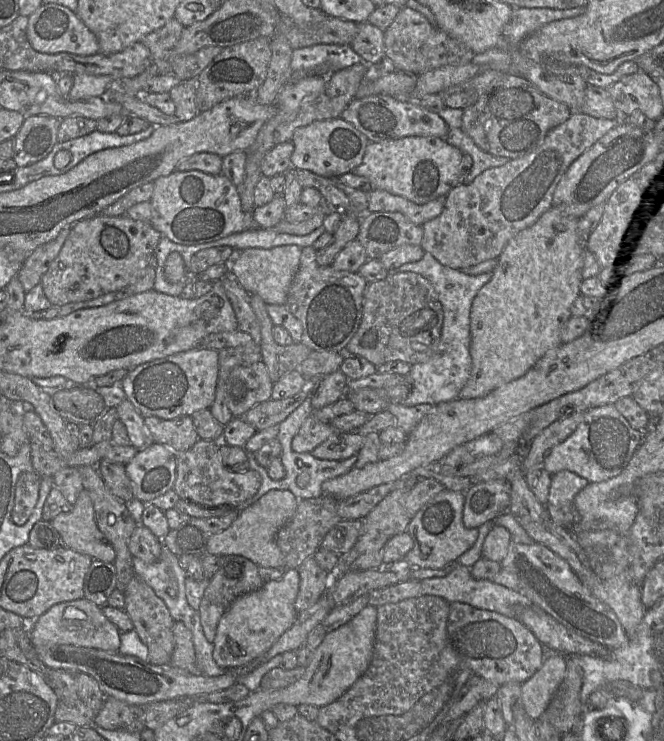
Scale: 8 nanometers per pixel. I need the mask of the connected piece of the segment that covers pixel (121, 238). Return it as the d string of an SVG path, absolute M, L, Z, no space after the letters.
M96 215L75 223L64 242L58 256L42 276L40 285L53 307L84 302L111 292L117 292L129 285L149 265L149 258L162 237L151 223L133 220L127 215Z

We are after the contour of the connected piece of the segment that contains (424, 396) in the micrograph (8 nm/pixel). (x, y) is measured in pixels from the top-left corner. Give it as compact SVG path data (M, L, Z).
M424 252L423 257L416 262L401 265L397 272L414 272L426 278L433 286L443 309L443 324L440 343L435 353L424 362L411 366L409 377L413 380L412 393L404 402L404 405L414 406L429 404L431 406L448 402L458 398L459 392L468 382L471 375L470 355L470 310L474 297L478 291L491 279L492 273L486 272L480 275L469 275L460 269L454 269L438 261L431 253Z

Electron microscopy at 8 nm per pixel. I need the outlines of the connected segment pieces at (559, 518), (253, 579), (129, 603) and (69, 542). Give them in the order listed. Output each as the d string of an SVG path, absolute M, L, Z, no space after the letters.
M568 470L552 475L546 507L553 522L571 530L577 520L574 499L588 484L587 479Z
M226 555L221 557L218 571L210 579L198 612L201 626L206 639L213 643L219 620L229 606L240 596L263 587L266 583L281 578L287 571L286 567L262 567L240 555Z
M137 575L130 580L122 592L125 596L123 610L131 618L134 630L149 650L148 662L159 666L169 665L174 651L173 628L175 621L164 601Z
M84 489L73 510L57 515L51 525L59 532L67 548L94 560L114 563L115 550L97 526L89 491Z

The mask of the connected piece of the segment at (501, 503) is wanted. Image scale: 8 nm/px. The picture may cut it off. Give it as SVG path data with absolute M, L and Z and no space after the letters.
M502 480L475 482L464 491L463 524L466 528L478 528L485 522L493 522L499 515L508 512L511 504L511 488Z

